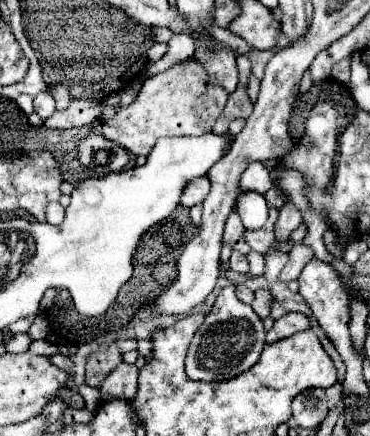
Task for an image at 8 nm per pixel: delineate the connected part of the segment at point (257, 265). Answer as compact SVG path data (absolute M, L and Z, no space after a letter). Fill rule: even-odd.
M250 252L248 256L248 262L250 262L250 272L254 274L254 276L262 276L264 274L264 256L262 254L258 254L258 252Z

